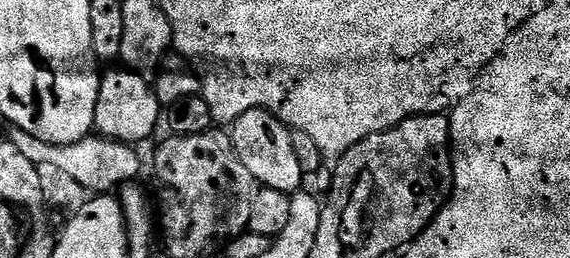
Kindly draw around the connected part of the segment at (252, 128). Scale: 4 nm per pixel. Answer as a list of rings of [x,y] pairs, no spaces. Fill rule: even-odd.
[[[266,109],[244,111],[244,115],[240,115],[232,122],[232,136],[244,167],[252,171],[259,186],[291,195],[303,188],[304,174],[300,167],[300,159],[296,155],[294,133],[276,113],[270,113]]]

